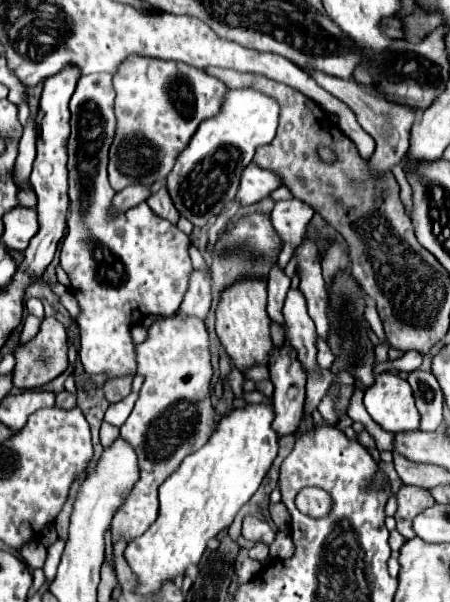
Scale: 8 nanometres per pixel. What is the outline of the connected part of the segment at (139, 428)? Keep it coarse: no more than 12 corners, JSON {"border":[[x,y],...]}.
{"border":[[201,319],[137,345],[145,381],[121,437],[141,473],[113,541],[149,529],[159,485],[215,433]]}

